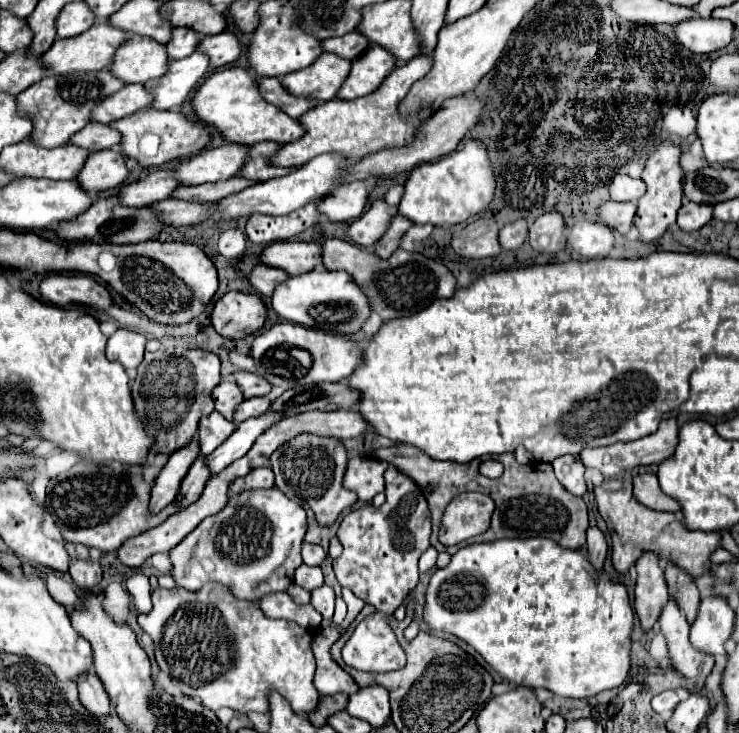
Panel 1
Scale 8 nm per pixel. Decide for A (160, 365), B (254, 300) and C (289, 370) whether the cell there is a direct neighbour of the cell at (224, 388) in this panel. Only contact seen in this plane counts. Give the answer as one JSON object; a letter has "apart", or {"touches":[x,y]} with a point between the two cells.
{"A":{"touches":[211,395]},"B":"apart","C":"apart"}

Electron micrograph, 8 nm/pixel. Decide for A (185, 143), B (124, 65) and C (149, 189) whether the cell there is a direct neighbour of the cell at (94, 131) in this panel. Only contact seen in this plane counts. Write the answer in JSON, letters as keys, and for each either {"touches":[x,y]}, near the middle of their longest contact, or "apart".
{"A":{"touches":[115,131]},"B":"apart","C":"apart"}

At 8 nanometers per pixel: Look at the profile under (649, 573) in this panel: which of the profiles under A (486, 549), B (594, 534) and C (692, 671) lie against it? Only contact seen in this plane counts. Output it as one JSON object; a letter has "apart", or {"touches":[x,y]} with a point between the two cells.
{"A":{"touches":[632,608]},"B":"apart","C":{"touches":[663,609]}}

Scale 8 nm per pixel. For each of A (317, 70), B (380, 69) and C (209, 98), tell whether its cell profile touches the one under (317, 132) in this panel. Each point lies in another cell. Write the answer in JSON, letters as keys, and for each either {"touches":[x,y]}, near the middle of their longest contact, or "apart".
{"A":{"touches":[326,100]},"B":{"touches":[368,92]},"C":{"touches":[299,137]}}

